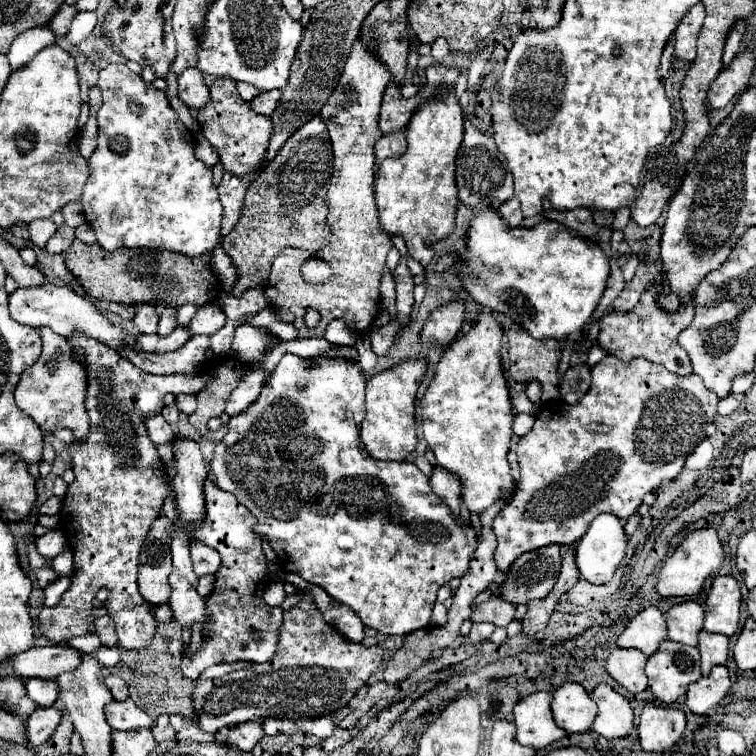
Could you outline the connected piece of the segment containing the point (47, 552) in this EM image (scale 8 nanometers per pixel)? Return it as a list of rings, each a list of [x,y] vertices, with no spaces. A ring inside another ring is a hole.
[[[51,529],[51,531],[47,531],[45,535],[35,537],[35,547],[37,547],[37,551],[39,551],[41,557],[53,559],[53,557],[61,555],[69,545],[67,545],[67,539],[65,539],[63,531]]]

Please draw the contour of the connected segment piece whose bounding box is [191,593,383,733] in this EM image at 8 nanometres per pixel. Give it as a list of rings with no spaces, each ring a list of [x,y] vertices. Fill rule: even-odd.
[[[305,595],[299,605],[283,613],[281,629],[279,629],[279,641],[275,655],[265,663],[249,663],[249,661],[237,661],[237,663],[219,663],[209,669],[205,669],[199,679],[195,681],[193,693],[191,693],[191,705],[195,711],[195,725],[205,733],[215,733],[223,727],[235,727],[245,721],[263,721],[267,717],[277,719],[317,719],[331,715],[339,709],[343,709],[351,697],[367,683],[367,679],[381,667],[383,663],[383,649],[363,647],[361,643],[353,643],[337,633],[335,627],[323,621],[317,605],[313,603],[313,595]]]

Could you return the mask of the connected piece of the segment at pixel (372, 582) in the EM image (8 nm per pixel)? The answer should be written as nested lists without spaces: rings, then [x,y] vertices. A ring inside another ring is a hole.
[[[287,353],[275,367],[273,377],[263,387],[253,407],[249,407],[249,411],[241,415],[231,417],[227,435],[215,447],[215,455],[211,461],[211,475],[215,477],[219,489],[233,493],[247,509],[251,509],[251,513],[257,517],[255,531],[271,543],[283,571],[299,573],[307,583],[323,587],[333,599],[347,603],[367,627],[373,627],[383,635],[409,635],[429,625],[437,589],[455,577],[463,577],[469,571],[469,559],[477,535],[471,527],[465,527],[459,517],[451,517],[451,513],[447,513],[447,505],[431,491],[429,477],[421,473],[417,465],[409,461],[377,461],[365,451],[365,445],[361,443],[359,437],[359,425],[363,417],[365,417],[365,377],[361,375],[361,367],[357,361],[331,359],[331,357],[309,359],[309,357],[297,357]]]

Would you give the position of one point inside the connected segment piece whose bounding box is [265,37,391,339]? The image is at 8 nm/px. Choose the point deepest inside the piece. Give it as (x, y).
(357, 250)

